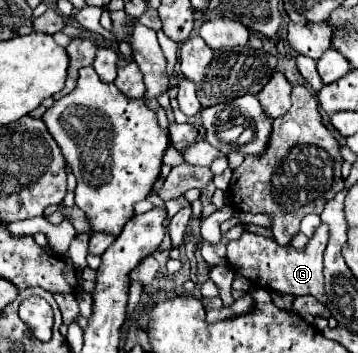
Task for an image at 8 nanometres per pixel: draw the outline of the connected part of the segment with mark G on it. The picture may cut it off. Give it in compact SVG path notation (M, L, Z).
M325 223L319 225L315 235L309 239L307 247L297 251L291 245L281 247L271 239L265 239L255 233L243 233L239 239L227 243L227 261L235 273L251 279L263 289L289 293L289 295L313 295L317 301L325 303L323 291L323 251L327 247L329 227Z

